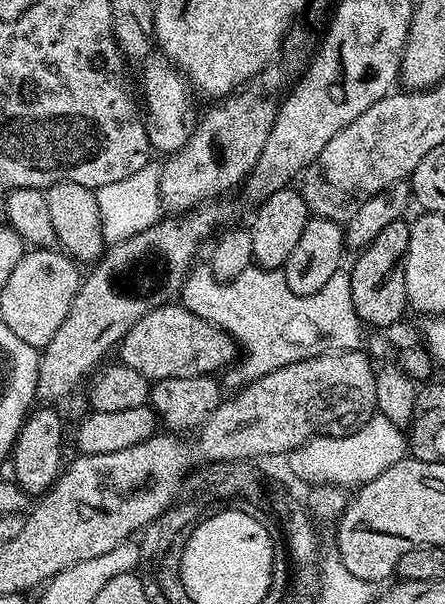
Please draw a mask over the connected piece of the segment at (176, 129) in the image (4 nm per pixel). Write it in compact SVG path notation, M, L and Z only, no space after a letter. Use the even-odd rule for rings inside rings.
M150 56L143 68L143 120L150 146L154 150L163 151L162 153L173 152L187 142L196 128L197 114L195 115L193 107L191 87L184 74L168 58Z

